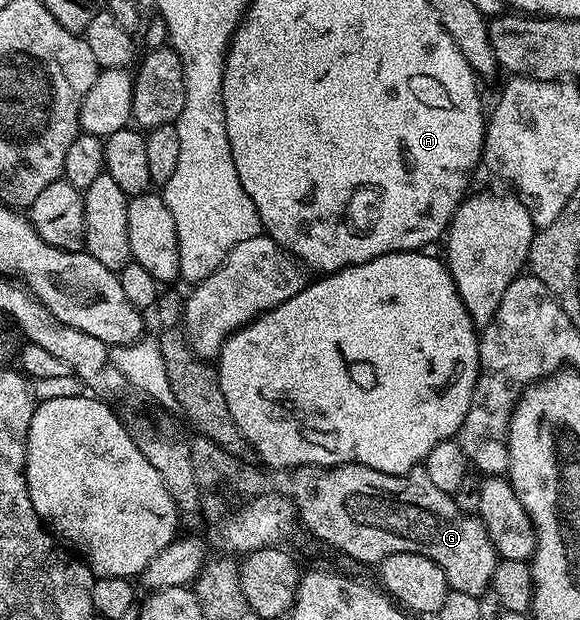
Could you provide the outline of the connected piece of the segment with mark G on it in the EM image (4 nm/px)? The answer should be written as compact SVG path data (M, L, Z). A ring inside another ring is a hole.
M348 462L345 466L298 466L291 477L288 493L299 522L319 541L334 546L339 553L357 562L380 564L392 554L415 552L435 560L435 564L443 568L450 590L481 596L484 590L490 589L499 555L485 534L485 525L472 513L464 514L457 507L458 499L454 495L435 488L424 468L414 468L406 474L388 474L370 466L361 466L358 462Z

